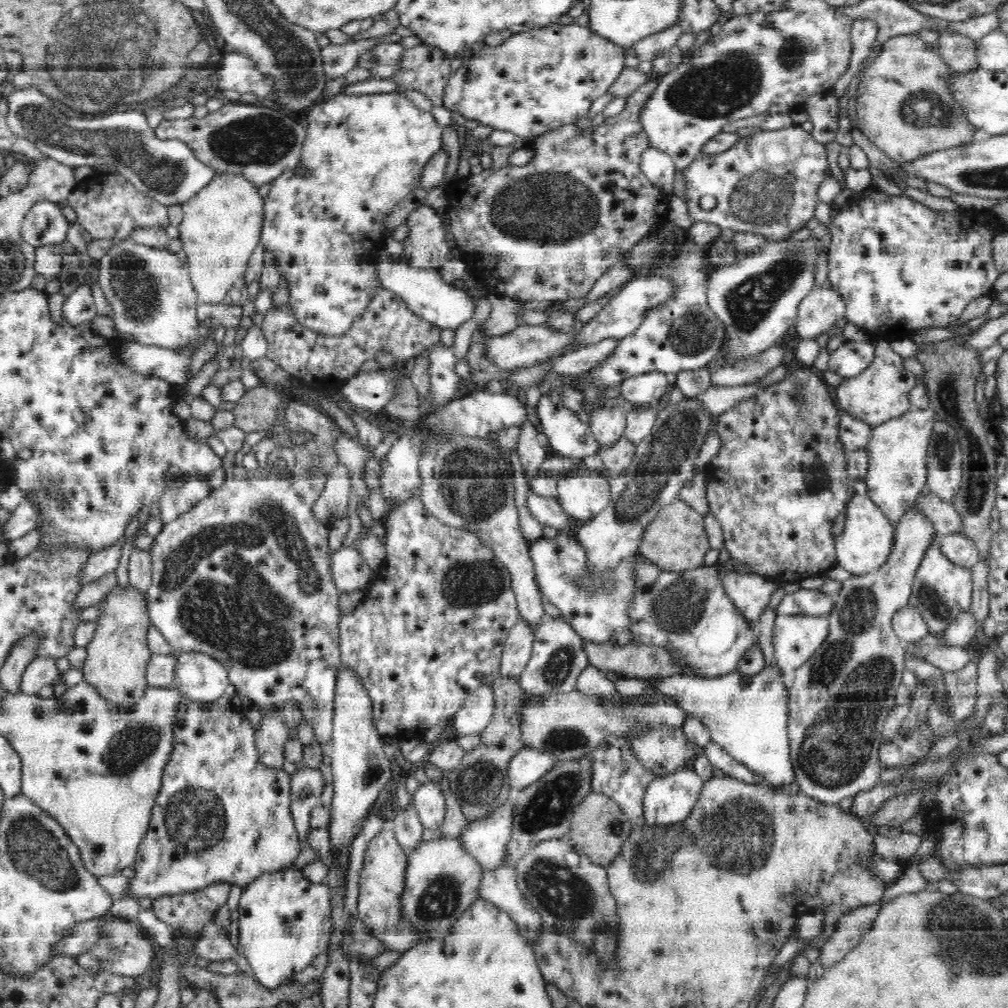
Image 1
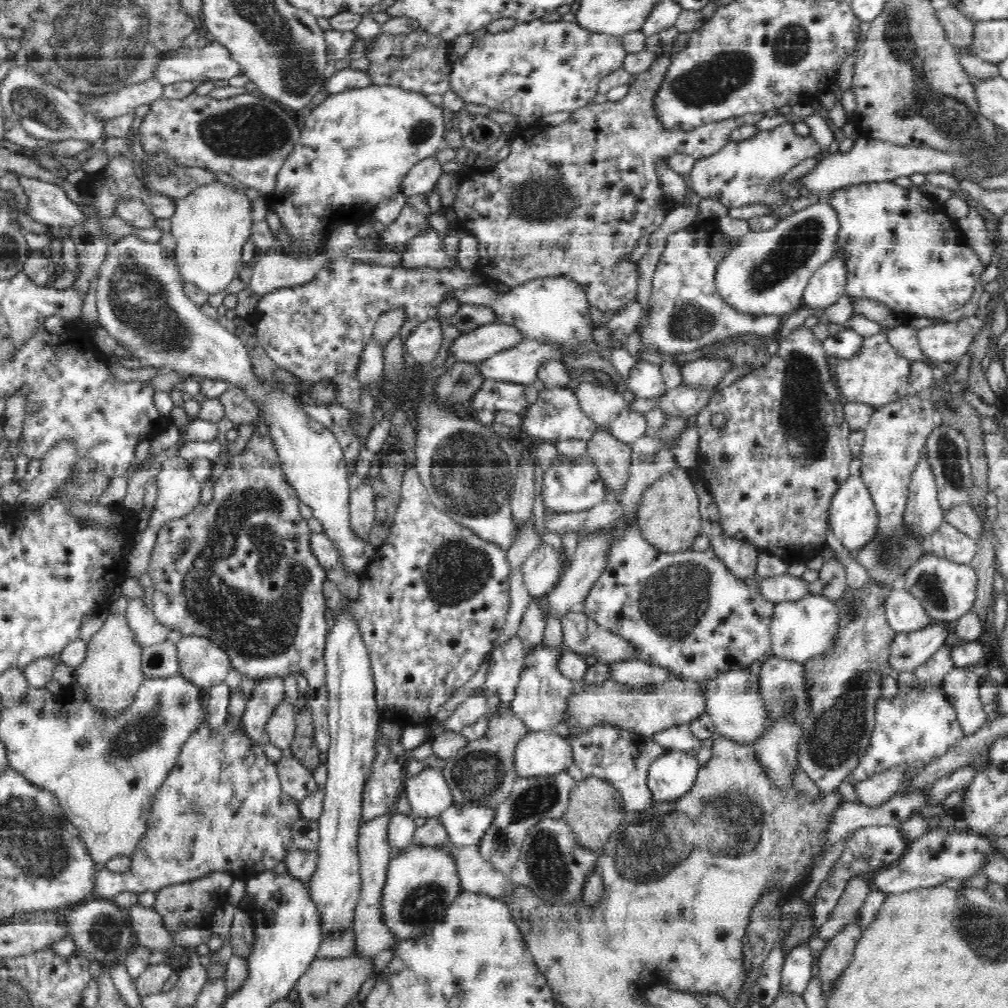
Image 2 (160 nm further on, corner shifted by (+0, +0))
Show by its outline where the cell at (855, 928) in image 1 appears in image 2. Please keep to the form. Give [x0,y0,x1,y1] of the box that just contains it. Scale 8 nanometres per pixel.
[816,921,862,1000]

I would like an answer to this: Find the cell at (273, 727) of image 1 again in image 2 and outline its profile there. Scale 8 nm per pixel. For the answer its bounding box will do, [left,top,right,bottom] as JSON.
[243,678,284,747]

